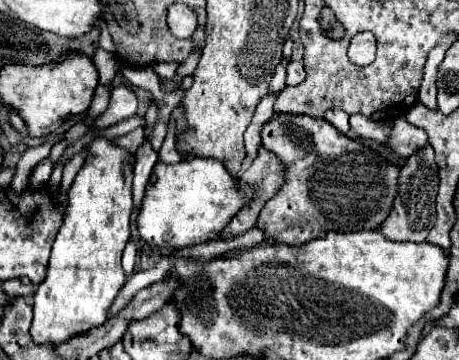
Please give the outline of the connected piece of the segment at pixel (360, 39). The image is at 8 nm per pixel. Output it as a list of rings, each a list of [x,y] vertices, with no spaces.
[[[369,31],[359,32],[350,41],[348,57],[358,66],[366,66],[375,60],[376,49],[375,36]]]

